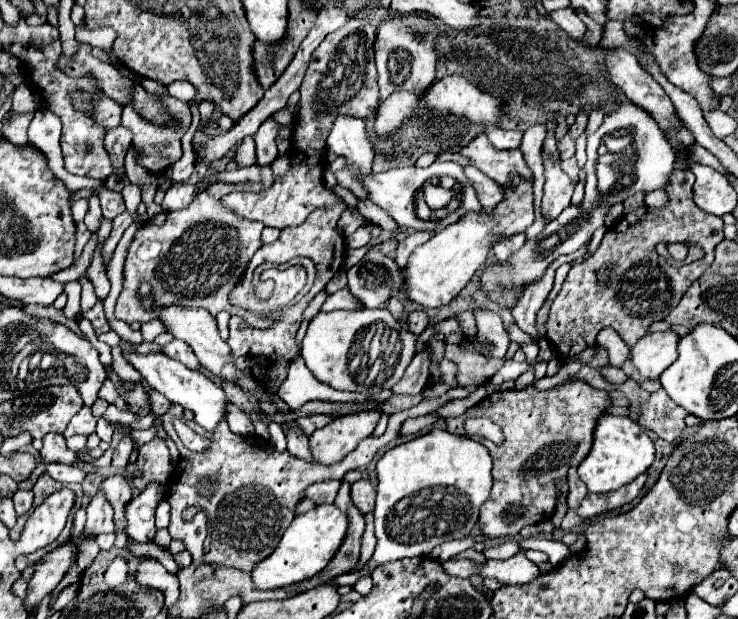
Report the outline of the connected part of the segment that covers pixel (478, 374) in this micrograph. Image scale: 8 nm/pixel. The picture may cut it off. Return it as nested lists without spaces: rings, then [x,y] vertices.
[[[447,344],[443,358],[457,364],[457,380],[461,386],[479,386],[501,368],[501,360],[489,360],[483,354],[463,350],[459,344]]]

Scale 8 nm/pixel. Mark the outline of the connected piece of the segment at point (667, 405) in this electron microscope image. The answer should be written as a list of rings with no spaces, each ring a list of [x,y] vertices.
[[[661,388],[653,392],[645,402],[643,412],[639,414],[639,424],[647,430],[653,430],[659,438],[667,442],[677,442],[685,428],[685,416],[687,412],[681,406],[677,406]]]

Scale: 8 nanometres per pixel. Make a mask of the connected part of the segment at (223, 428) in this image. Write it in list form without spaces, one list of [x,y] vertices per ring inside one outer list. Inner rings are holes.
[[[447,394],[423,400],[409,410],[399,410],[389,416],[387,432],[381,438],[365,438],[347,458],[339,464],[325,466],[309,464],[293,454],[277,452],[267,440],[259,436],[239,436],[233,434],[227,422],[219,422],[217,430],[213,432],[211,446],[207,452],[197,454],[183,446],[177,440],[179,448],[179,462],[169,478],[169,492],[167,500],[171,504],[171,524],[169,534],[173,538],[173,526],[181,526],[181,514],[187,506],[199,506],[209,516],[209,530],[211,530],[211,550],[201,558],[193,560],[193,564],[215,564],[225,568],[237,568],[241,572],[251,572],[259,562],[273,554],[275,546],[279,544],[283,532],[293,522],[297,504],[305,498],[307,486],[311,486],[329,478],[343,480],[343,474],[355,468],[363,468],[373,460],[379,448],[399,436],[399,430],[407,418],[417,418],[429,412],[439,410],[447,402],[451,402]]]

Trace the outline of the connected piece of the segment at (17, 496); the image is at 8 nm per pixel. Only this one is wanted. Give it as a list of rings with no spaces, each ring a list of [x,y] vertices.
[[[17,490],[13,494],[13,504],[15,504],[15,510],[19,516],[27,514],[33,504],[33,490]]]

